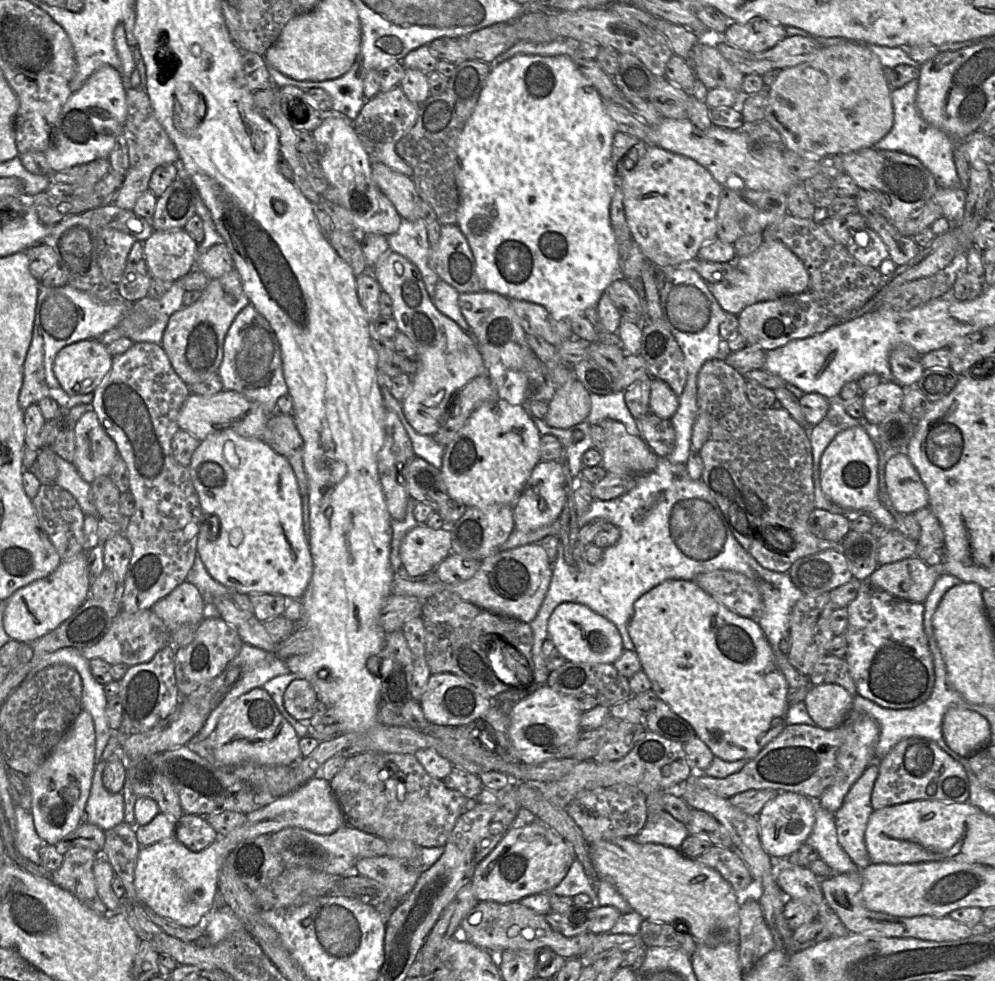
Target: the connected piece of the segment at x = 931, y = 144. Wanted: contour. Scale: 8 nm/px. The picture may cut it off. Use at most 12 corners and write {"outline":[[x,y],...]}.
{"outline":[[917,79],[892,89],[893,126],[873,148],[914,156],[961,187],[956,142],[916,107]]}

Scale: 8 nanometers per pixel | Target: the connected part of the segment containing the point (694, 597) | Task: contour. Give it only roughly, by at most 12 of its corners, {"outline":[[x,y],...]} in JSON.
{"outline":[[693,580],[634,602],[651,689],[715,758],[755,758],[791,689],[757,620]]}

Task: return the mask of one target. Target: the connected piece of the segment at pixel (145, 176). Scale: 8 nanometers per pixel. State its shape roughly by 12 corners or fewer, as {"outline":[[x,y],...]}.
{"outline":[[143,89],[126,90],[129,168],[113,204],[133,210],[177,149]]}

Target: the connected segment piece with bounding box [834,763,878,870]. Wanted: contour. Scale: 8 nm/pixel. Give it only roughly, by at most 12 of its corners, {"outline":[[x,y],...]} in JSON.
{"outline":[[872,763],[834,814],[838,842],[861,870],[873,812]]}

